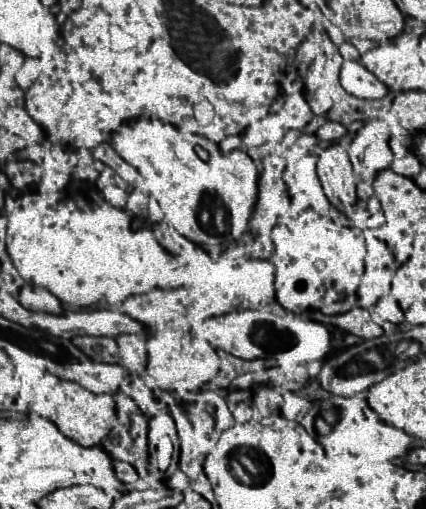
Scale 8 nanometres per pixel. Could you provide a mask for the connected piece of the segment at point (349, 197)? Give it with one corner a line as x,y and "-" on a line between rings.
330,142
318,156
316,174
330,204
342,212
348,212
356,202
356,176
346,148
340,142

